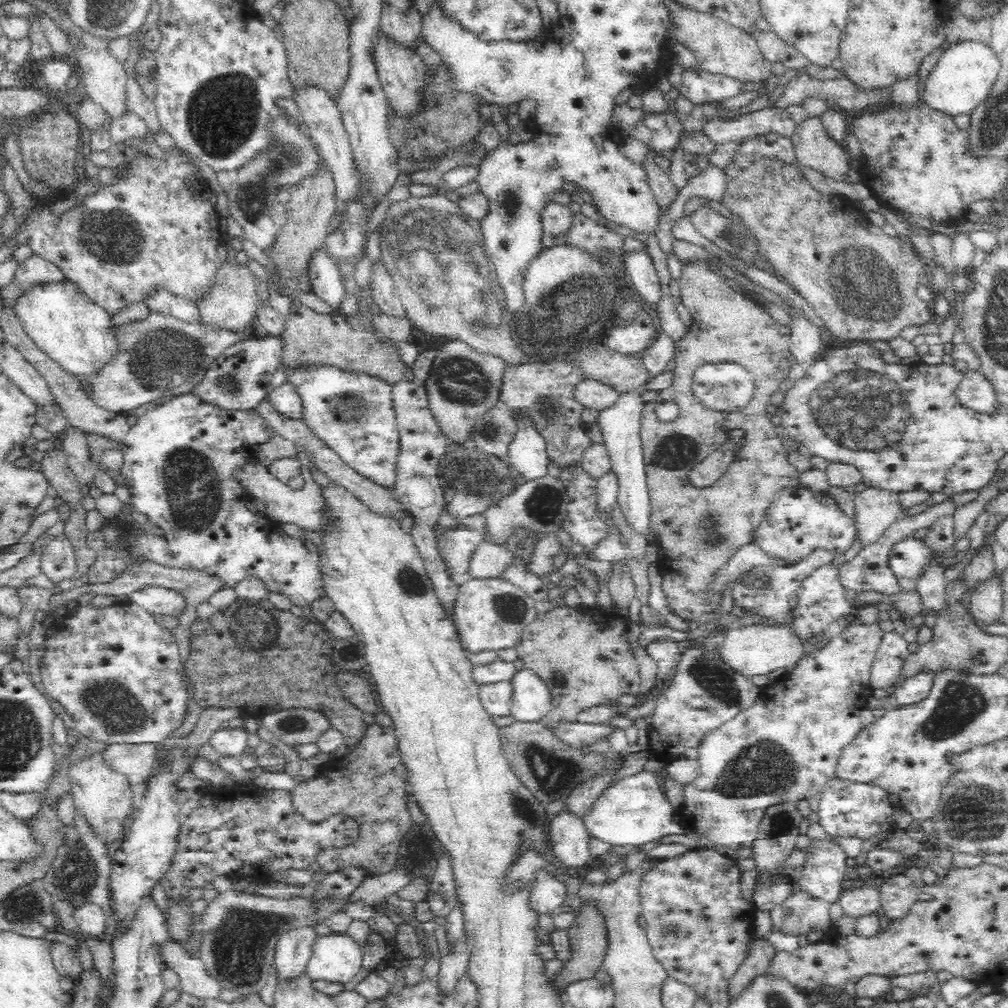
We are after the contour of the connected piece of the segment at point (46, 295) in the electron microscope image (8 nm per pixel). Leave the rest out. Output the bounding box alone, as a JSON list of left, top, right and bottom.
[14,280,117,380]

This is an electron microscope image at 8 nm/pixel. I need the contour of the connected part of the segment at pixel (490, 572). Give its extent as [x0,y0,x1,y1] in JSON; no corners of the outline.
[465,544,514,579]

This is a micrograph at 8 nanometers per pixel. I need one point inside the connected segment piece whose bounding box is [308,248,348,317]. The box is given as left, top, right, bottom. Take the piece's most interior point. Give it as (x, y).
(327, 283)

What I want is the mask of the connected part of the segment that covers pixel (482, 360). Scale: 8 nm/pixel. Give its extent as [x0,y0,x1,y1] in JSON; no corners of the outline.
[425,339,506,442]

